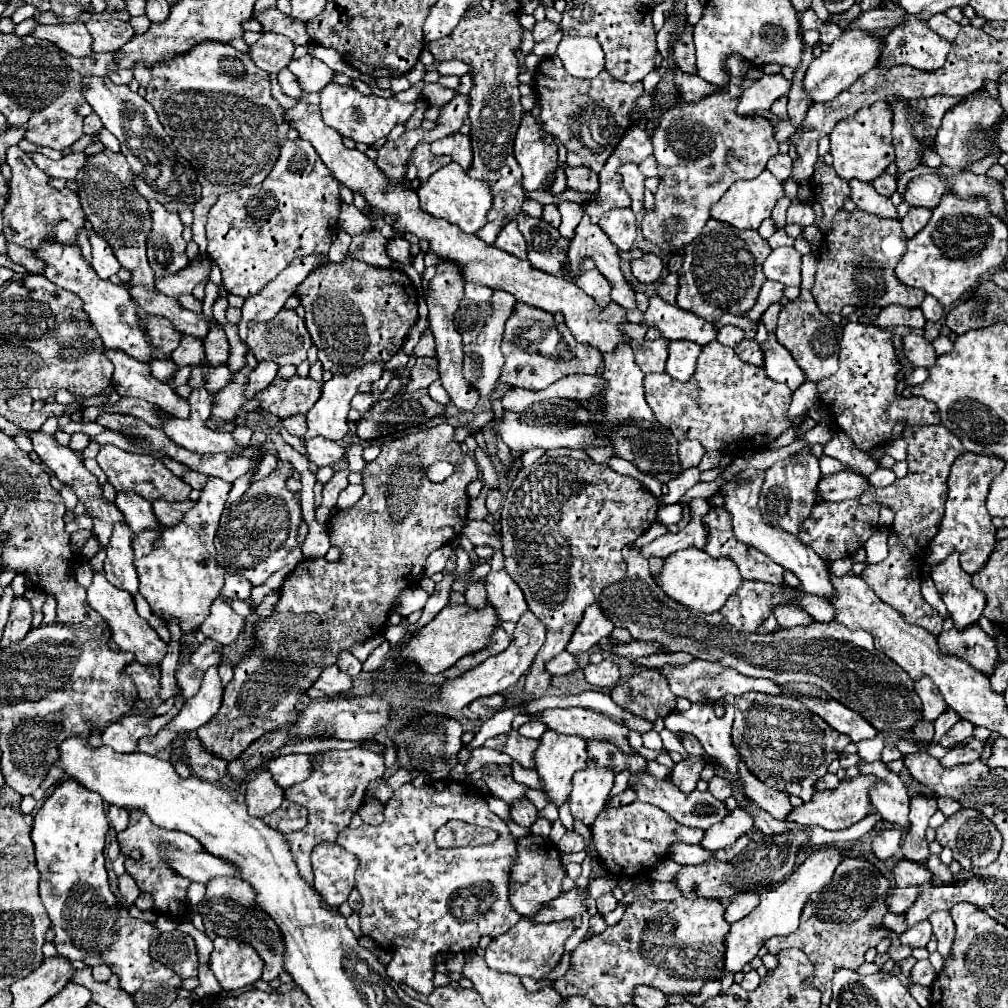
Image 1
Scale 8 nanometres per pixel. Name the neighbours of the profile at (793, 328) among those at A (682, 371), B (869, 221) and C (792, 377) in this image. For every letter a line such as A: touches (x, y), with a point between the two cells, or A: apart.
A: apart
B: touches (812, 287)
C: touches (791, 356)

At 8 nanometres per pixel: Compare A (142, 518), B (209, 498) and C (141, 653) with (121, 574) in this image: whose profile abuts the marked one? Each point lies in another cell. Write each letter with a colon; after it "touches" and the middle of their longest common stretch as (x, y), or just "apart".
A: touches (130, 529)
B: touches (134, 564)
C: touches (116, 586)

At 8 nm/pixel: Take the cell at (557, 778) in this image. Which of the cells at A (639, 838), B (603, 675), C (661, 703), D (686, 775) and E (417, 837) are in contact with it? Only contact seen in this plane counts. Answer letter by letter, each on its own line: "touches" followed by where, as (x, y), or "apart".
A: apart
B: apart
C: apart
D: apart
E: apart

